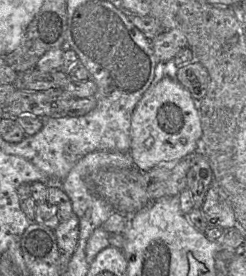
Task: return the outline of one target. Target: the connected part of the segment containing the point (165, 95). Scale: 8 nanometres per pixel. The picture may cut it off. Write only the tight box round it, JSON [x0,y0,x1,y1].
[129,76,202,172]

